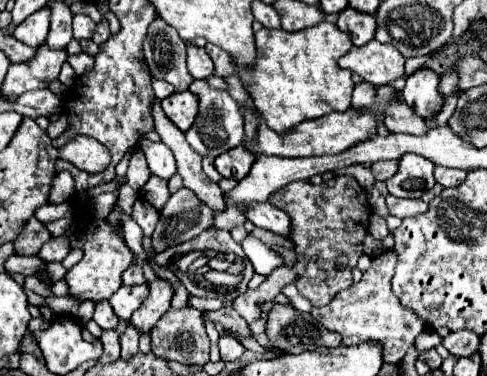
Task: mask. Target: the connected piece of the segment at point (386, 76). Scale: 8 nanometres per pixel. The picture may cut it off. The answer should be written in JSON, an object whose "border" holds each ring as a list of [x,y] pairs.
{"border":[[[376,40],[352,48],[340,58],[340,64],[374,86],[390,84],[404,74],[404,56],[390,44],[380,44]]]}

